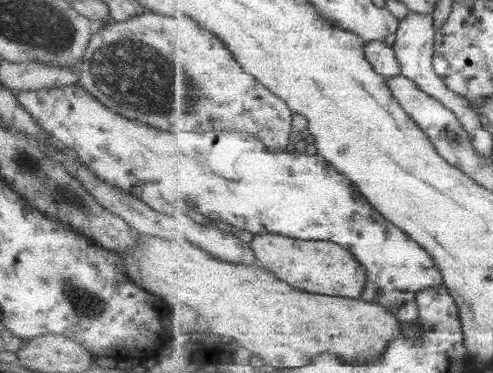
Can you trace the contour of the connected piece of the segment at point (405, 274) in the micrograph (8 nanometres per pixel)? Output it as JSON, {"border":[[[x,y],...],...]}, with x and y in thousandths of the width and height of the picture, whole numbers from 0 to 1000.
{"border":[[[158,223],[105,239],[53,241],[34,252],[34,268],[77,327],[85,351],[101,359],[108,389],[144,399],[203,483],[284,531],[318,568],[337,576],[396,574],[428,598],[454,590],[517,633],[580,627],[613,643],[677,643],[702,660],[748,724],[748,756],[734,799],[781,820],[832,874],[856,874],[848,788],[903,761],[903,737],[886,694],[822,617],[783,587],[702,466],[649,413],[594,413],[592,405],[560,413],[548,408],[523,365],[503,354],[329,354],[219,295]]]}

